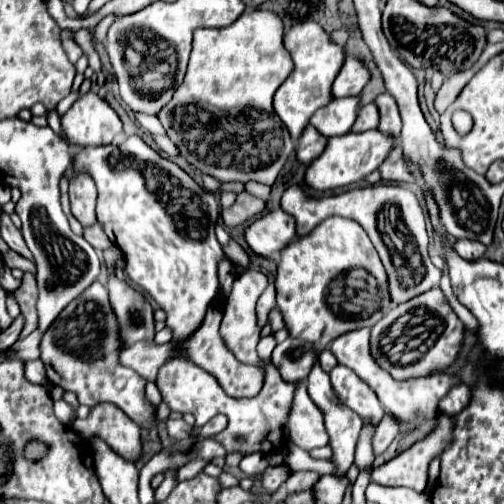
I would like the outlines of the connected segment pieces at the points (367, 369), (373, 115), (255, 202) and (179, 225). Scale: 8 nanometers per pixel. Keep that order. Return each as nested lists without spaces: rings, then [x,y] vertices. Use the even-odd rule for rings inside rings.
[[[360,328],[348,334],[338,336],[336,340],[332,340],[330,350],[334,352],[334,356],[338,358],[338,362],[342,366],[348,366],[350,370],[354,370],[362,382],[366,382],[372,392],[378,396],[380,404],[384,406],[384,410],[388,414],[392,414],[398,422],[402,422],[402,432],[412,432],[416,430],[422,422],[426,420],[434,420],[440,414],[438,402],[456,386],[460,384],[460,380],[452,374],[432,374],[426,378],[408,378],[408,380],[394,380],[384,368],[380,368],[374,360],[374,356],[370,354],[370,328]]]
[[[366,104],[366,106],[360,106],[358,112],[356,112],[356,122],[352,126],[352,132],[366,132],[366,130],[372,130],[378,126],[378,112],[376,112],[376,106],[374,104]]]
[[[242,192],[242,194],[238,194],[236,204],[232,208],[222,210],[222,220],[228,228],[234,228],[238,224],[244,224],[252,216],[258,216],[264,208],[266,208],[264,200],[248,194],[248,192]]]
[[[130,136],[120,146],[108,144],[78,150],[78,154],[74,156],[74,164],[72,168],[68,168],[66,176],[70,178],[70,174],[76,172],[88,172],[98,186],[98,220],[102,222],[106,232],[114,234],[114,244],[124,252],[124,272],[128,274],[130,282],[138,284],[156,300],[156,304],[168,316],[166,326],[174,328],[172,342],[182,342],[200,326],[206,308],[212,302],[220,300],[216,270],[224,252],[214,234],[216,220],[220,218],[220,204],[216,194],[206,192],[180,166],[162,158],[158,152],[146,146],[140,136]]]

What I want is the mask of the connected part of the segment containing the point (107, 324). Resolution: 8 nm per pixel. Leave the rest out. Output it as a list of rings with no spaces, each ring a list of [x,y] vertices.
[[[94,282],[78,298],[74,298],[44,332],[40,356],[46,366],[48,382],[74,392],[80,404],[92,408],[96,404],[110,402],[116,404],[138,426],[152,428],[156,424],[156,408],[146,398],[148,380],[136,374],[132,368],[120,364],[122,348],[124,342],[120,338],[118,318],[110,306],[108,288]]]

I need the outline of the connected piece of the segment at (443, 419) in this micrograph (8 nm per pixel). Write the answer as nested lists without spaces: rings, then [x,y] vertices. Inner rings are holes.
[[[438,416],[440,426],[424,440],[416,442],[406,452],[398,454],[394,460],[374,468],[372,482],[380,486],[406,486],[418,492],[426,490],[428,466],[434,458],[440,458],[454,432],[454,420],[450,416]]]

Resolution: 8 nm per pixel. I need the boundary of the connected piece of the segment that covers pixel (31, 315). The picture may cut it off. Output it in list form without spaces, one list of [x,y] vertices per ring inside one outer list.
[[[24,274],[24,284],[10,292],[10,296],[20,304],[20,310],[26,318],[24,334],[30,334],[38,326],[38,314],[36,314],[36,300],[38,300],[38,288],[32,274]]]

